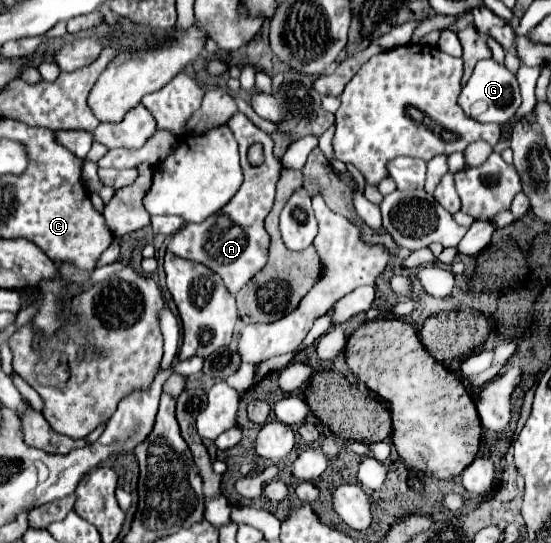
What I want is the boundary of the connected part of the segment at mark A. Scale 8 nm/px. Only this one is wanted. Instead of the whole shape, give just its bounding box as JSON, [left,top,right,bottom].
[170,113,280,295]

